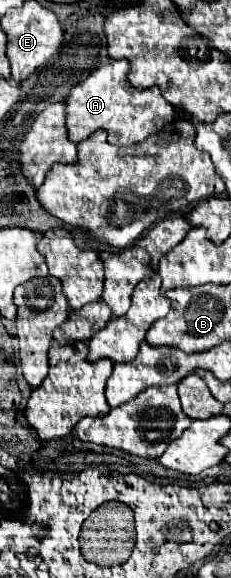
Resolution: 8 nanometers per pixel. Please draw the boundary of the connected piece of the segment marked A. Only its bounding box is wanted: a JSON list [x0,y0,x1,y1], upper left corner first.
[67,60,175,146]

